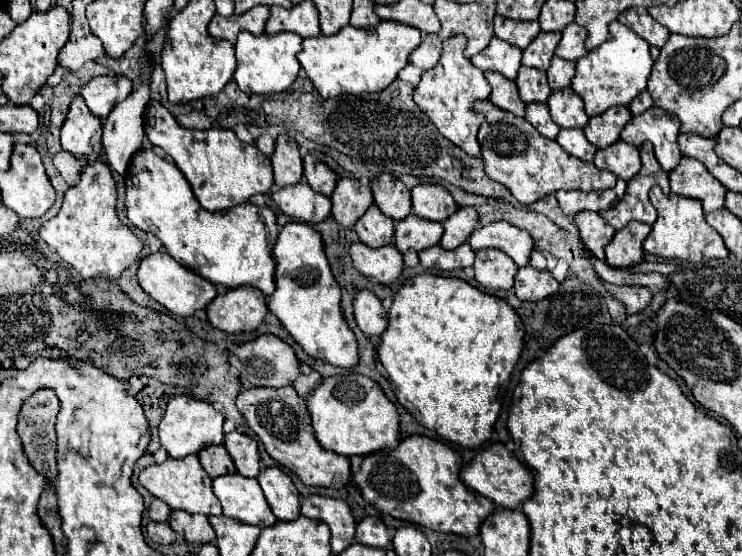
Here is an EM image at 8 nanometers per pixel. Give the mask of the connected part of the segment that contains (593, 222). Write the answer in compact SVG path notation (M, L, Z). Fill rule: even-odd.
M581 211L579 215L575 215L575 223L579 227L583 245L609 266L605 259L604 247L613 239L615 229L609 223L605 223L605 219L599 213L591 211Z

